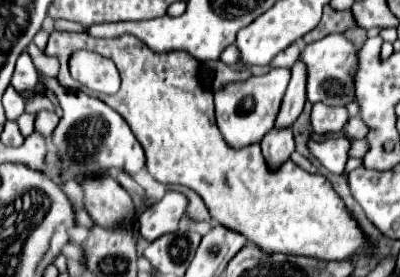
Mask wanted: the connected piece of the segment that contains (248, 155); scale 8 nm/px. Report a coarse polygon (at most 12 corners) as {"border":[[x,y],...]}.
{"border":[[51,33],[115,61],[103,95],[163,185],[271,253],[343,261],[367,239],[323,175],[215,125],[203,63],[133,35]]}

